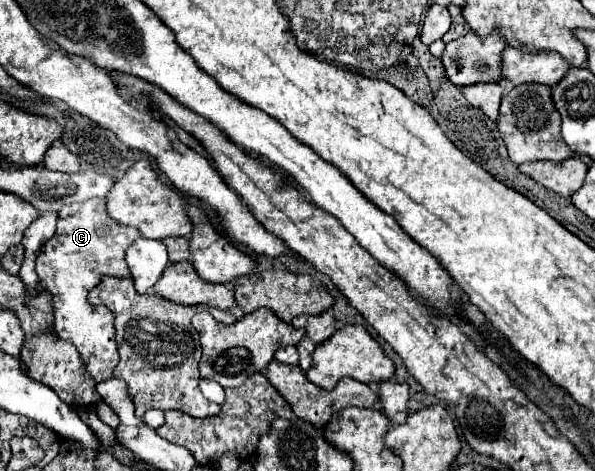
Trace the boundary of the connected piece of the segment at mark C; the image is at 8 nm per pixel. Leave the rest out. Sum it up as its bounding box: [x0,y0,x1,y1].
[37,199,137,383]

